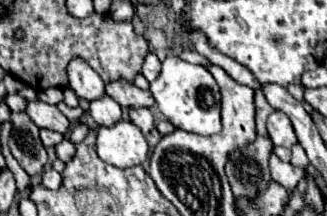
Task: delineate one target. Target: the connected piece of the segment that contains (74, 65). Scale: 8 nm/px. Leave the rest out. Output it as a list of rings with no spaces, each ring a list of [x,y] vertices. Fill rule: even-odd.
[[[72,59],[68,65],[68,79],[70,79],[70,89],[80,99],[86,99],[92,103],[92,101],[102,99],[106,95],[104,81],[86,61]]]

